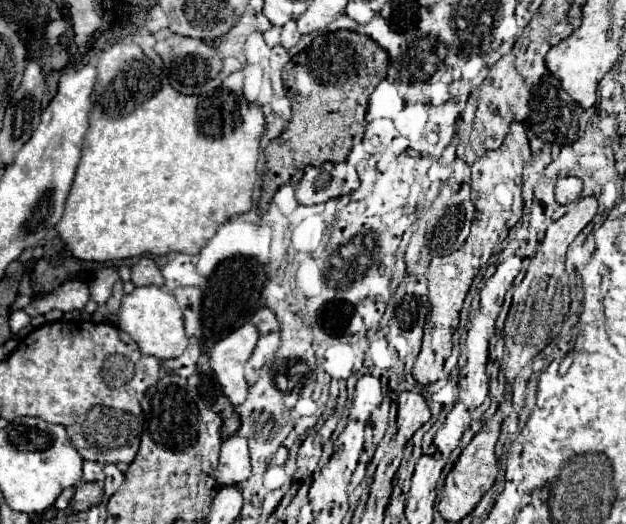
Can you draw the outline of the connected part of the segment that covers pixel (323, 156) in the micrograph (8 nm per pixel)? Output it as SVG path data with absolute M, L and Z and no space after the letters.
M337 30L317 36L305 50L291 58L283 70L287 98L291 100L291 120L285 132L271 140L265 148L265 172L259 210L265 212L281 184L297 184L305 166L323 162L343 162L351 148L365 134L365 114L369 96L387 76L389 54L375 40L351 32Z

